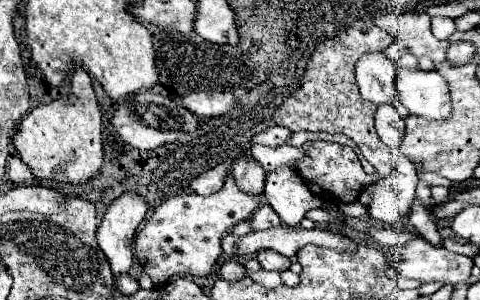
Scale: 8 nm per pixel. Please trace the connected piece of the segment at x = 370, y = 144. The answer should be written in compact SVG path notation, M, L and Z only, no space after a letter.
M355 21L337 37L321 43L307 63L307 69L301 79L301 89L297 89L295 95L277 109L275 123L291 131L343 133L359 145L363 157L377 169L377 179L387 177L392 172L391 149L379 139L375 131L375 109L369 107L359 95L355 83L355 65L357 59L365 53L383 53L392 41L393 37L387 31L379 29L375 23Z

